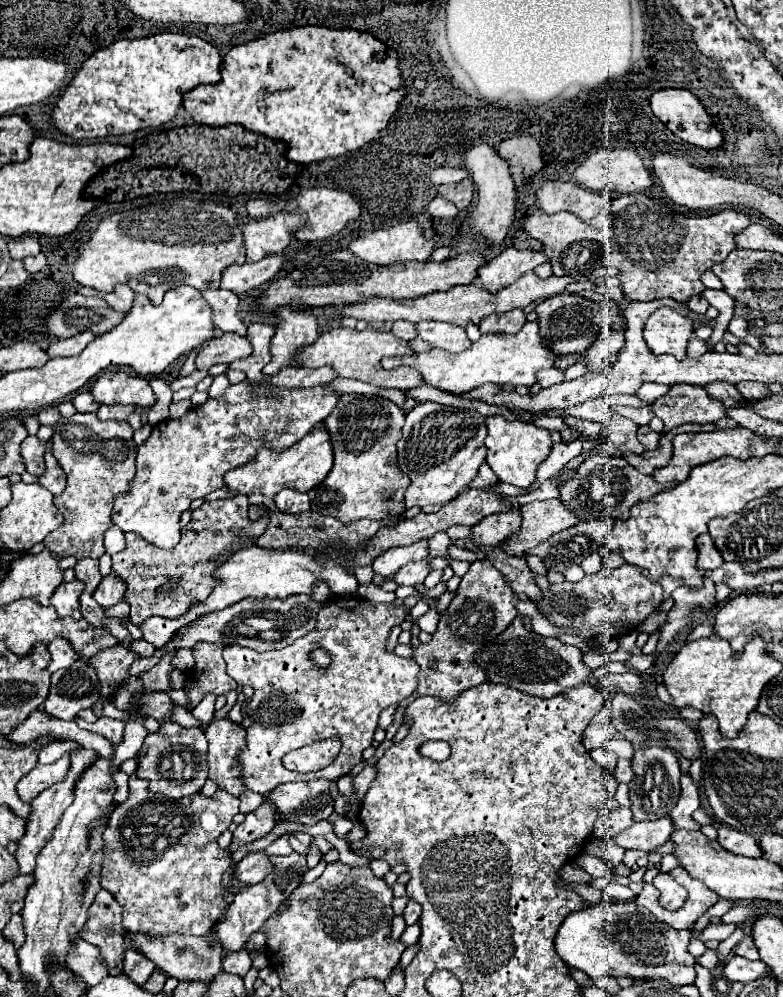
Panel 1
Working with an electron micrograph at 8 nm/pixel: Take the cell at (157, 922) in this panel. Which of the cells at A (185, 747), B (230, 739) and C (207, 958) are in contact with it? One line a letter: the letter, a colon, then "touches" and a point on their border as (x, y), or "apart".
A: touches (163, 794)
B: touches (228, 792)
C: touches (169, 935)

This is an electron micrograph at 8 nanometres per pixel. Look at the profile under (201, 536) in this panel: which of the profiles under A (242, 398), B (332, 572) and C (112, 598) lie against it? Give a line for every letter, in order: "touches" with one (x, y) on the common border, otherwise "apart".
A: touches (152, 543)
B: touches (206, 597)
C: touches (123, 581)

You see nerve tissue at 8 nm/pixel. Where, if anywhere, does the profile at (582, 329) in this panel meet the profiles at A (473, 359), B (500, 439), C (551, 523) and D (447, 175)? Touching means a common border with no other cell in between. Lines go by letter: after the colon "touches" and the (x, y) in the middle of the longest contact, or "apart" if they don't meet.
A: touches (543, 340)
B: apart
C: apart
D: apart

